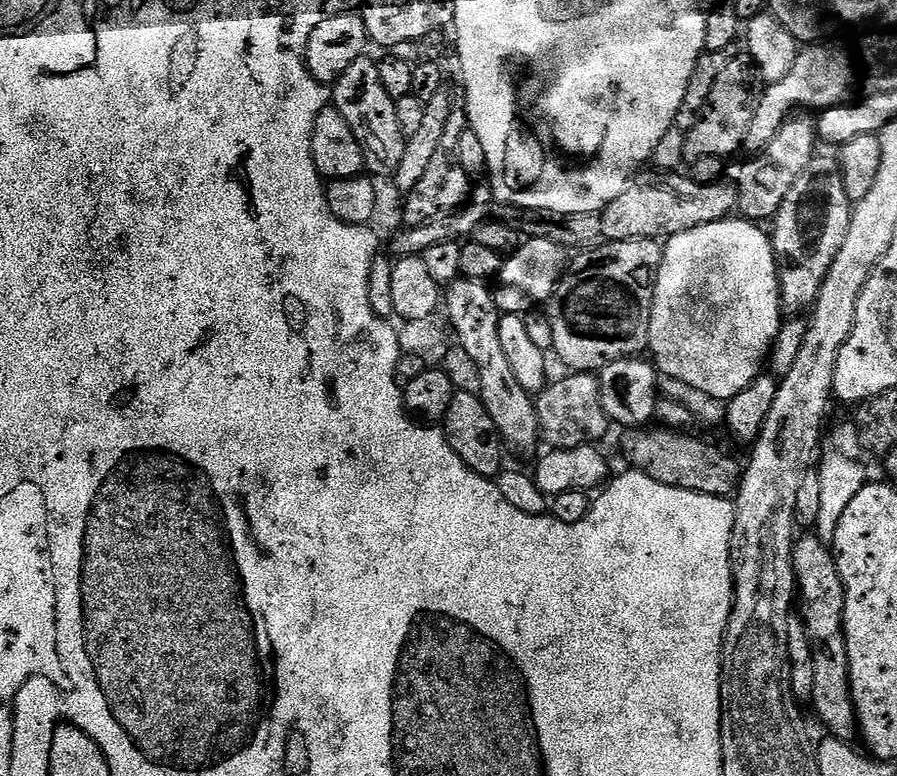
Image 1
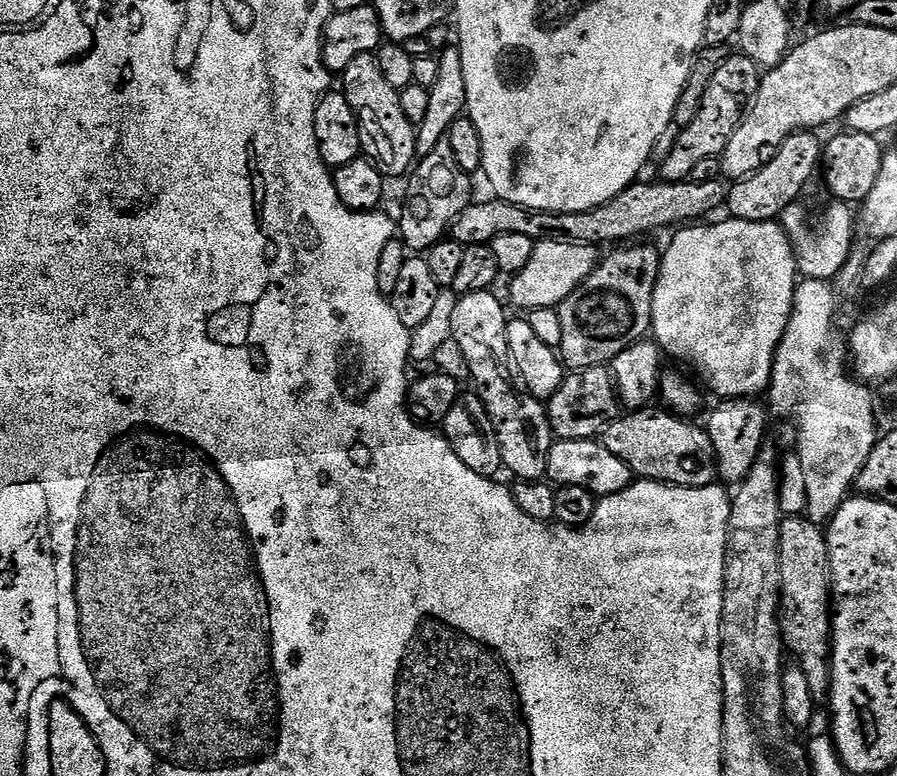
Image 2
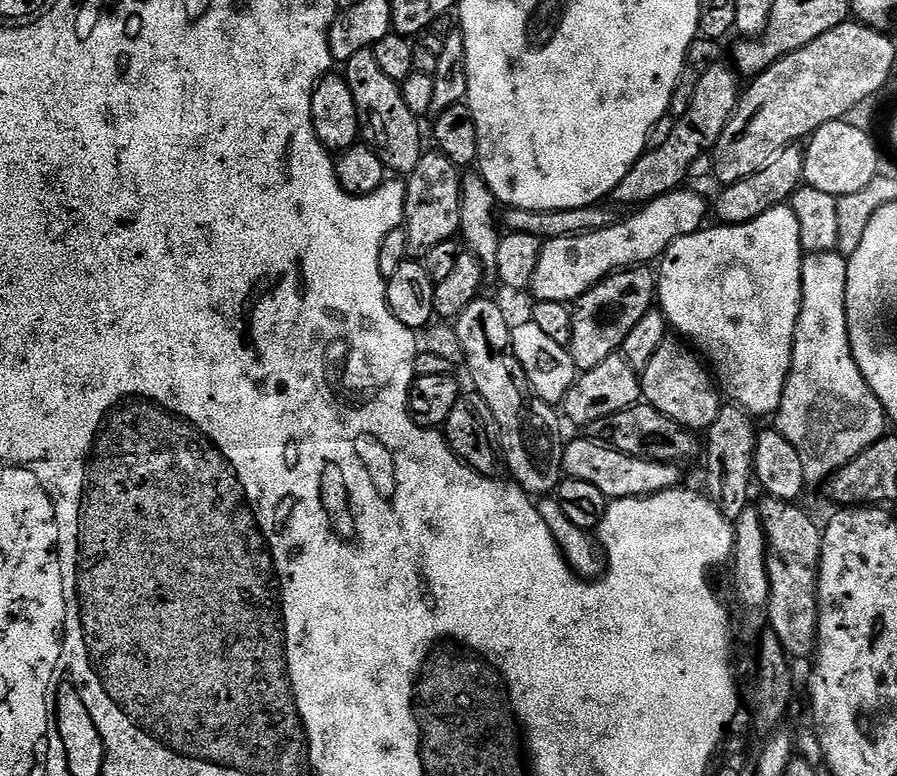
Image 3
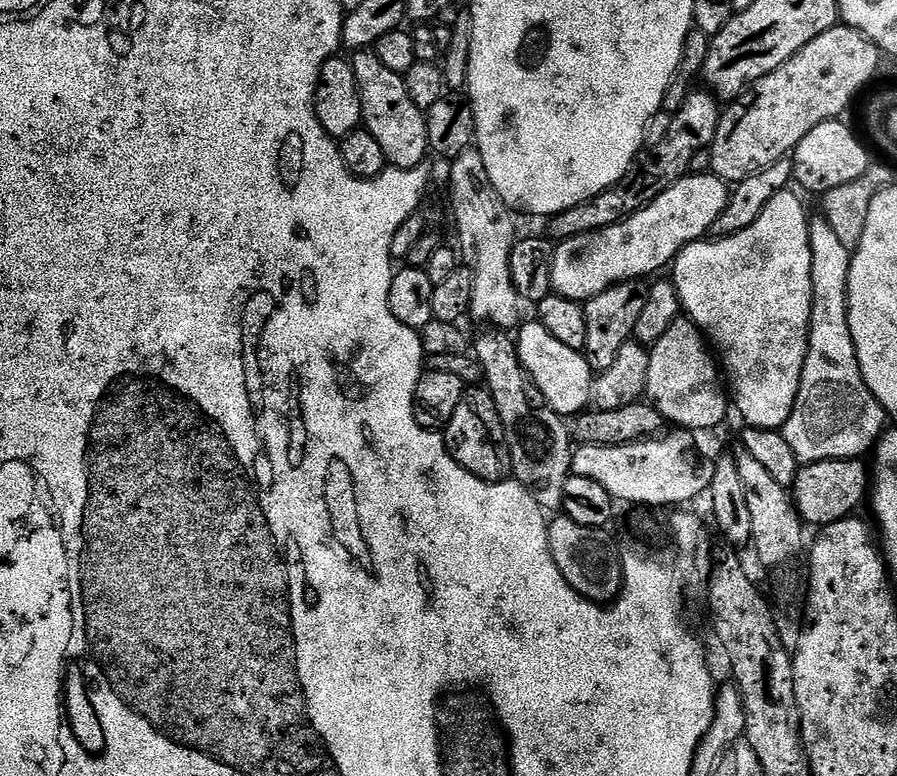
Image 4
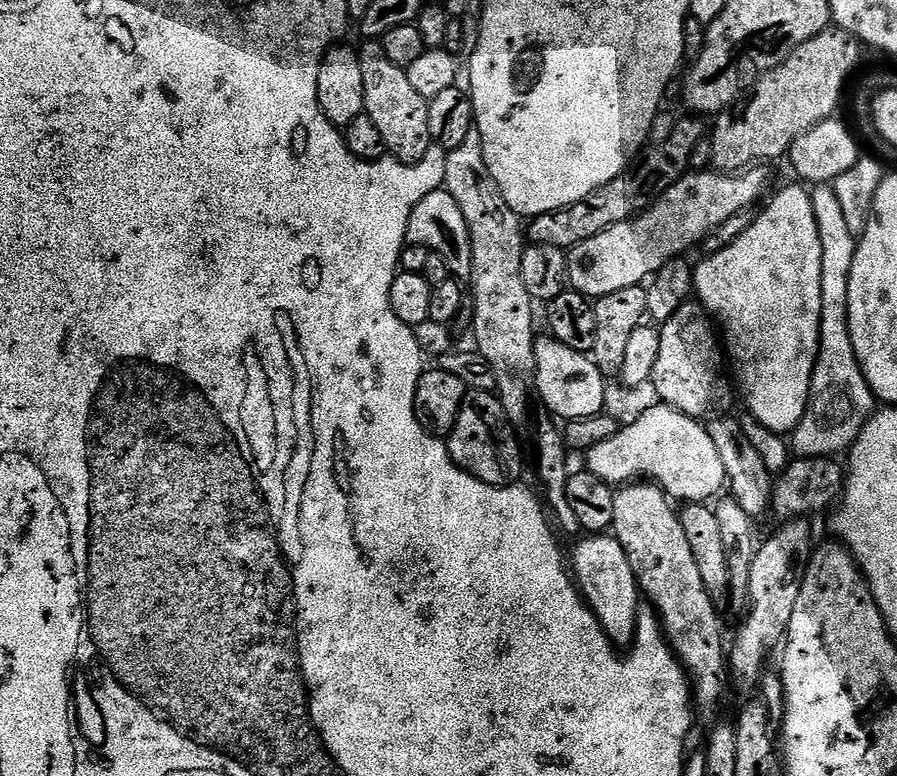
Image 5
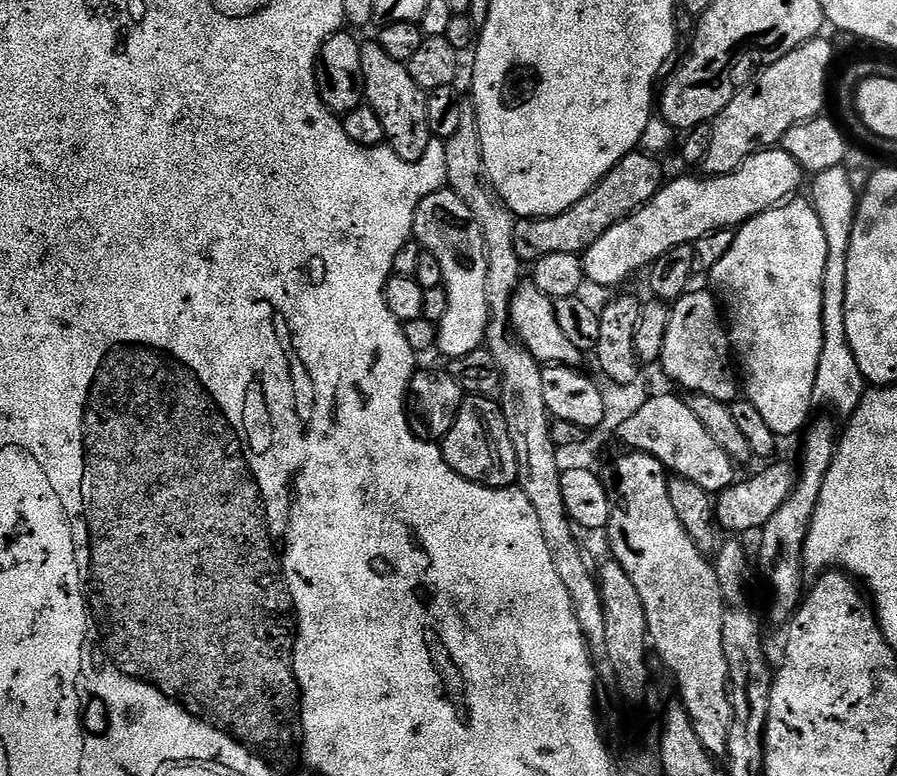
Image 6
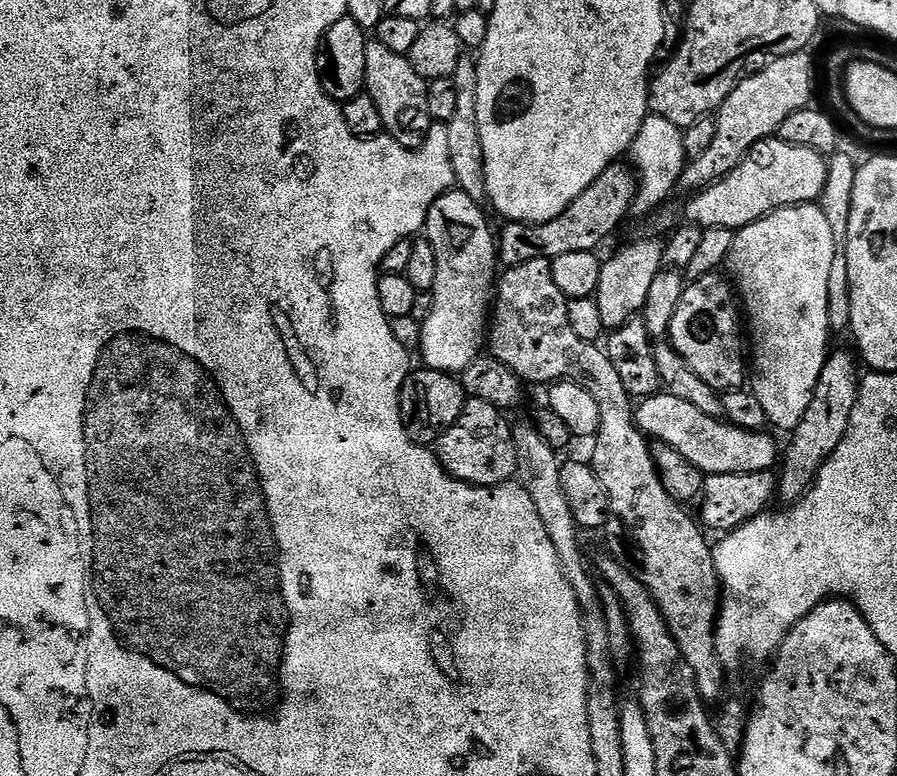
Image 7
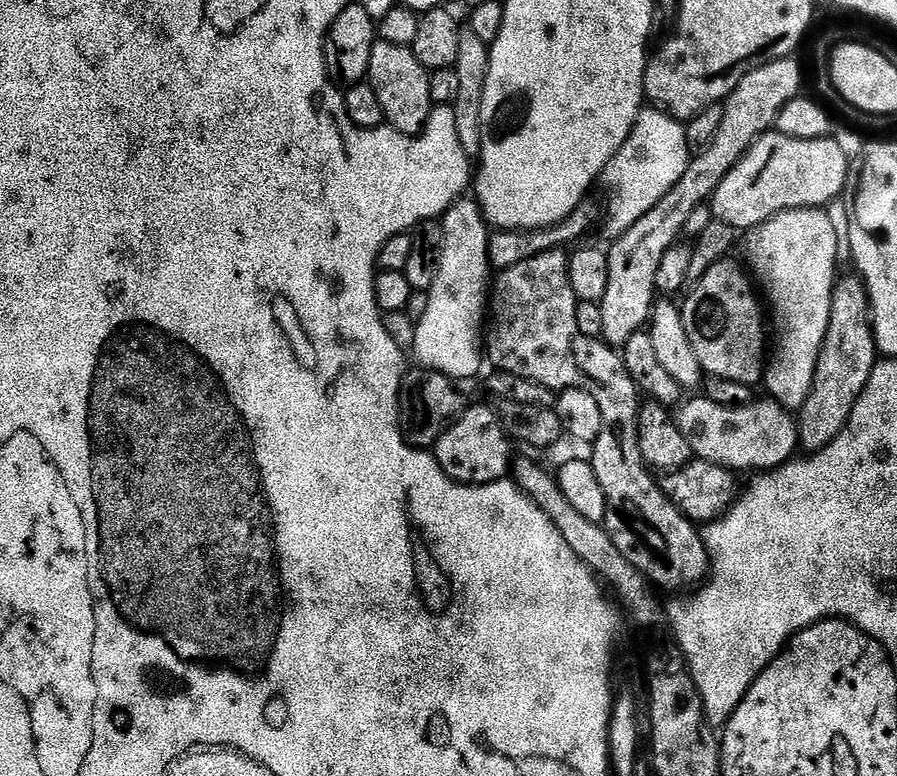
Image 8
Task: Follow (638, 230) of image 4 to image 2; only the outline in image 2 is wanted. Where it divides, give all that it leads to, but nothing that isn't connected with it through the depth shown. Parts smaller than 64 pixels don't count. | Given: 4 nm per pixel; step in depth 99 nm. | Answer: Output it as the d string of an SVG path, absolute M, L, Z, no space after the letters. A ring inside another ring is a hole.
M542 240L536 244L530 262L511 277L512 300L523 310L533 308L556 308L595 270L602 256L597 245L575 244L565 240Z

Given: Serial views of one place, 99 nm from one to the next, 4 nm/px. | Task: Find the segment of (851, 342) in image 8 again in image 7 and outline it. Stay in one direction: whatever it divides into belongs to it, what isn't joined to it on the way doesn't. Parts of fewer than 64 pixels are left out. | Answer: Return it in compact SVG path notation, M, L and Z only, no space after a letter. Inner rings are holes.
M851 351L836 352L829 355L828 361L822 366L822 374L818 378L818 386L812 395L810 410L798 422L791 433L792 441L788 449L782 452L782 468L778 476L778 500L781 505L791 506L808 493L808 489L816 482L816 476L822 466L838 450L838 442L846 438L846 426L850 426L850 414L854 414L854 402L858 402L860 380L856 376L858 360Z

